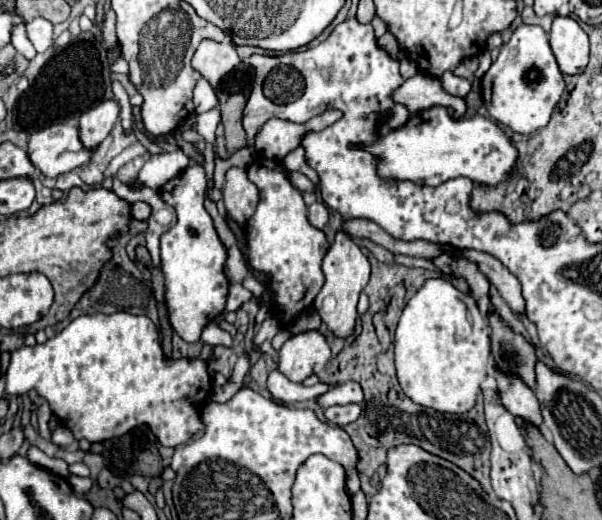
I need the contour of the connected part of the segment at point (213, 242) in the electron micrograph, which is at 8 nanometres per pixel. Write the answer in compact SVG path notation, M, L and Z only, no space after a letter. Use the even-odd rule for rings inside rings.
M195 163L183 169L159 191L161 199L167 205L175 207L177 213L177 223L161 235L161 269L167 287L165 303L173 331L187 343L199 341L203 327L225 311L229 295L229 279L225 275L227 249L213 227L213 219L203 207L205 189L205 169L199 163Z

